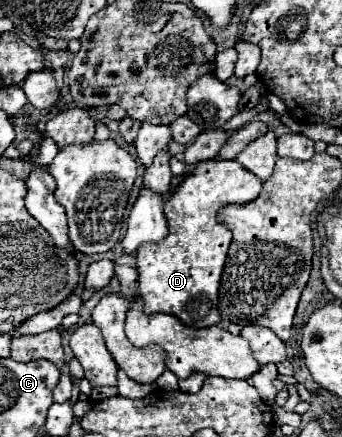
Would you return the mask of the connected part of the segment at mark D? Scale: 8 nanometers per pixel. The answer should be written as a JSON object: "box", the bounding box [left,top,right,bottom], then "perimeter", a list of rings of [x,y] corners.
{"box":[137,160,261,328],"perimeter":[[[235,160],[197,162],[165,202],[169,234],[159,244],[141,246],[137,252],[139,294],[143,294],[143,312],[165,312],[177,316],[183,324],[205,328],[219,324],[217,294],[231,244],[231,230],[215,222],[219,208],[227,204],[245,204],[259,196],[261,180],[243,170]]]}

